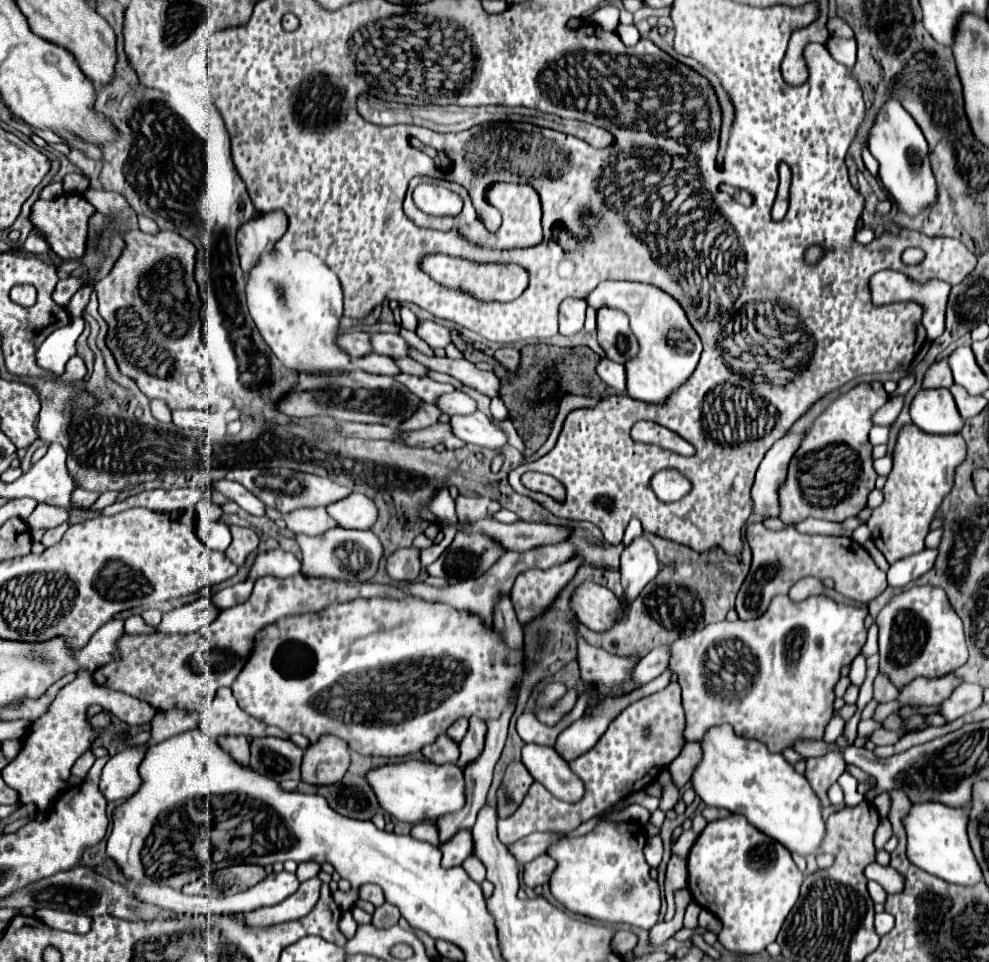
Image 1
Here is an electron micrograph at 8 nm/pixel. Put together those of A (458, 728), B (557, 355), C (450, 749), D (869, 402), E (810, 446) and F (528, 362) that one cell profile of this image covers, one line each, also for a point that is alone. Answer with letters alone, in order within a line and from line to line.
A
B F
C
D E

